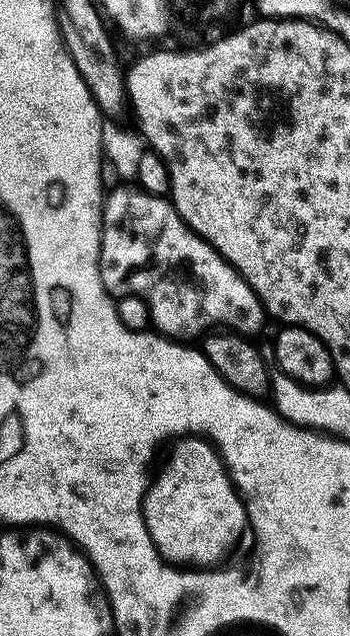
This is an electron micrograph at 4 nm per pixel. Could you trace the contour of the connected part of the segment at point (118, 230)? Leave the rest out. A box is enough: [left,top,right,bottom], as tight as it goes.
[101,185,267,337]

